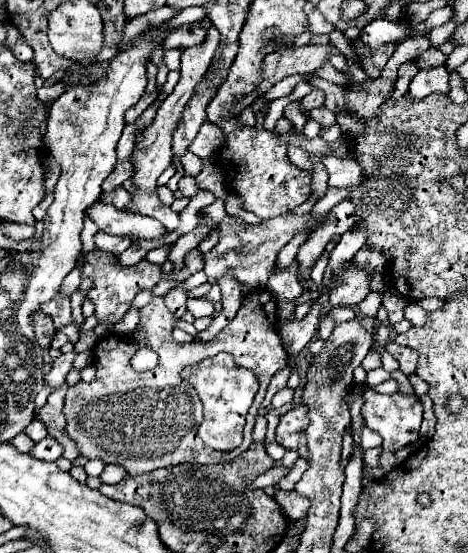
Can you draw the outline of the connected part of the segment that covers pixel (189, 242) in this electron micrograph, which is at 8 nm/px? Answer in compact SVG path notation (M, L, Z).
M199 224L193 232L181 236L181 238L169 248L169 256L167 256L167 260L173 262L173 266L175 266L173 272L175 272L175 274L183 270L183 258L185 258L185 254L191 252L191 250L195 250L197 244L199 244L199 242L203 240L203 236L207 236L207 234L209 234L209 226Z

